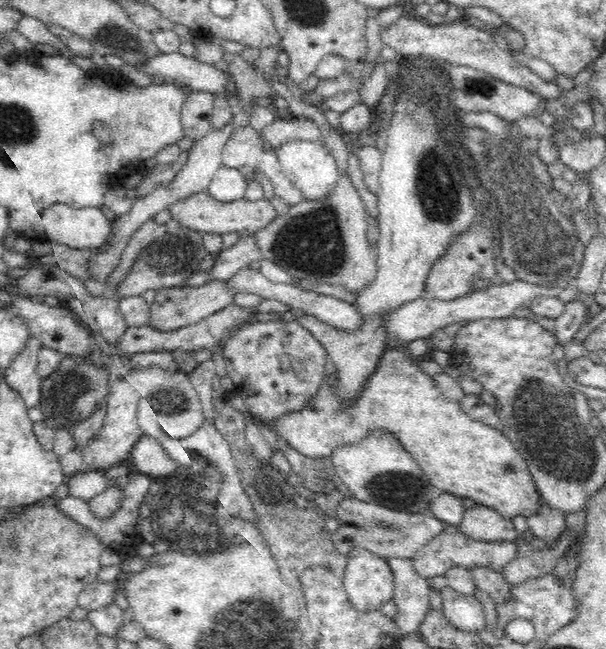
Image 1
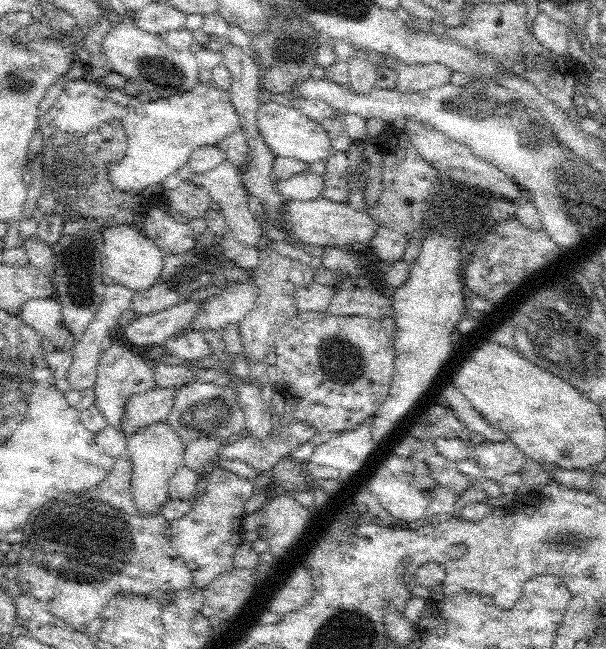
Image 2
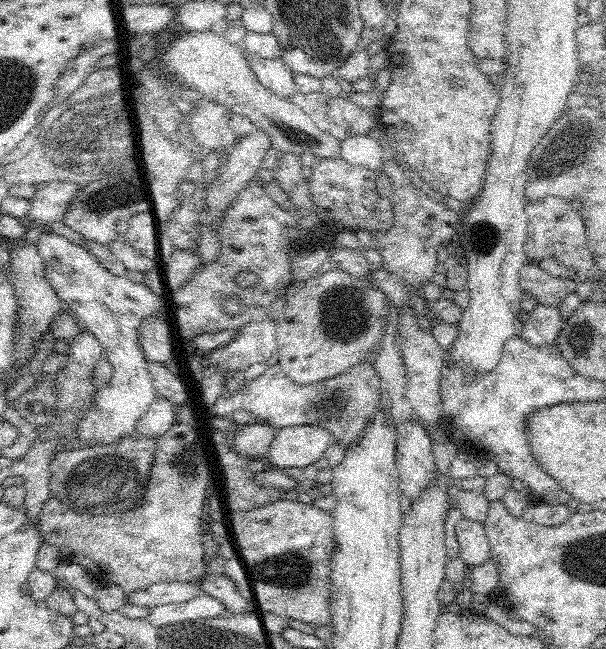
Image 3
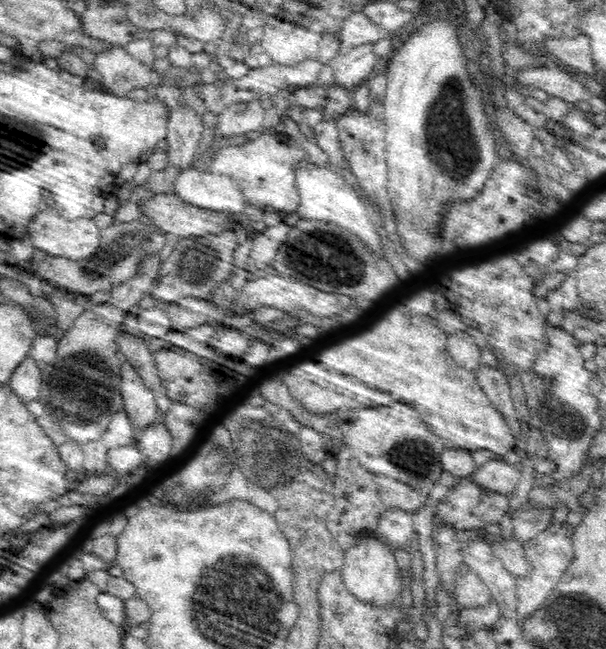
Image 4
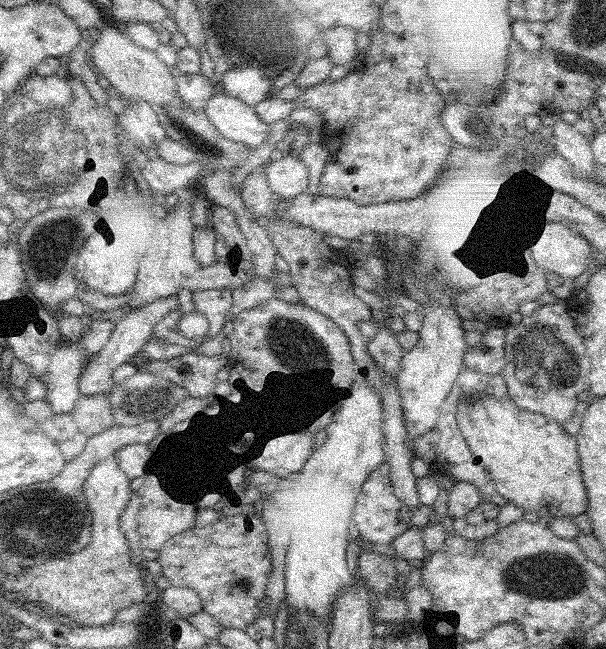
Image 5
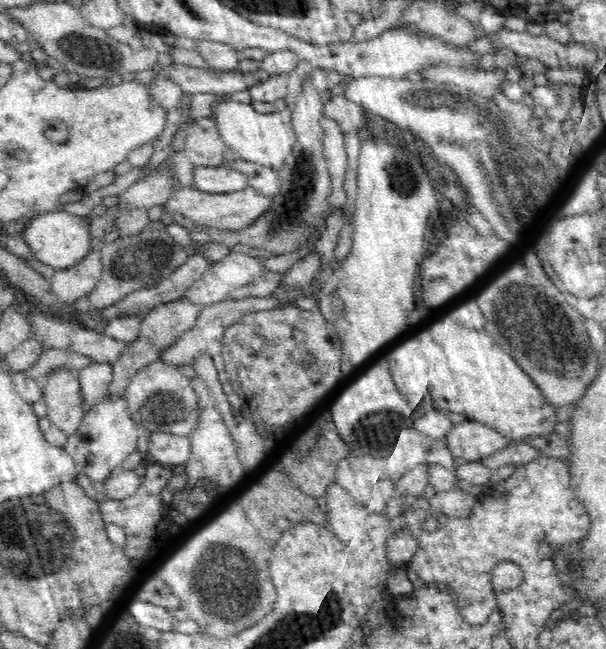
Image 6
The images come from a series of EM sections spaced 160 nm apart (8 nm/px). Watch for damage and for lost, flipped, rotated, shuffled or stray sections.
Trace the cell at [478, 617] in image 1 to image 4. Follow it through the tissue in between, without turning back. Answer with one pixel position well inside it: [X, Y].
[471, 592]

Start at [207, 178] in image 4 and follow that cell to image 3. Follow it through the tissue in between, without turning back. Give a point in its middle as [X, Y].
[364, 152]

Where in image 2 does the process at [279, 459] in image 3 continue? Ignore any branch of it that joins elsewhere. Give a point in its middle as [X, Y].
[345, 458]

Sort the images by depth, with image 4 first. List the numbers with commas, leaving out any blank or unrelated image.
4, 1, 6, 2, 5, 3

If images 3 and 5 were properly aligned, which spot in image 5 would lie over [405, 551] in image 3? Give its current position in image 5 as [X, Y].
[346, 570]

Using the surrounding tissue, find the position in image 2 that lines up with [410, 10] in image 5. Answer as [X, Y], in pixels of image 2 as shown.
[421, 15]

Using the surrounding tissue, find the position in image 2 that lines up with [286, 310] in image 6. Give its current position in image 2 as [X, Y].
[344, 319]

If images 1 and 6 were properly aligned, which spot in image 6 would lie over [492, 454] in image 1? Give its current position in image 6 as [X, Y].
[488, 369]

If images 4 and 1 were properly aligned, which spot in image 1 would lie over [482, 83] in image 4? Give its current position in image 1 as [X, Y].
[484, 100]

